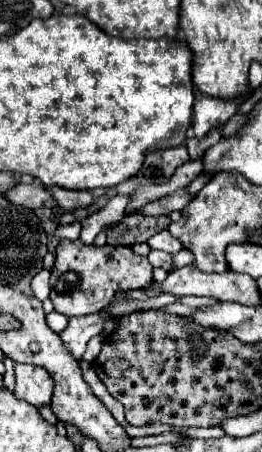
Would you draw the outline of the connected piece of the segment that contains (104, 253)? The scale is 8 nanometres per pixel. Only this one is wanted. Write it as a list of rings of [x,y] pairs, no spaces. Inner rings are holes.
[[[61,240],[55,250],[55,264],[51,268],[51,302],[57,312],[65,316],[87,316],[99,312],[109,304],[113,292],[139,290],[153,282],[153,266],[145,256],[137,256],[129,246],[95,246],[81,240]]]

